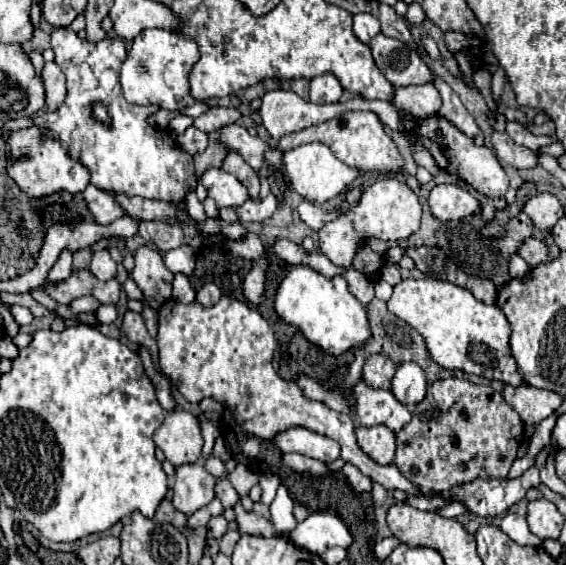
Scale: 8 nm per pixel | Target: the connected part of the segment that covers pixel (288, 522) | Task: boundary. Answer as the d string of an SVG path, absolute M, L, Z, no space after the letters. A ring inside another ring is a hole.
M279 484L277 496L271 504L271 522L275 524L279 534L291 532L297 526L297 522L293 518L293 500L291 500L291 496L283 484Z

